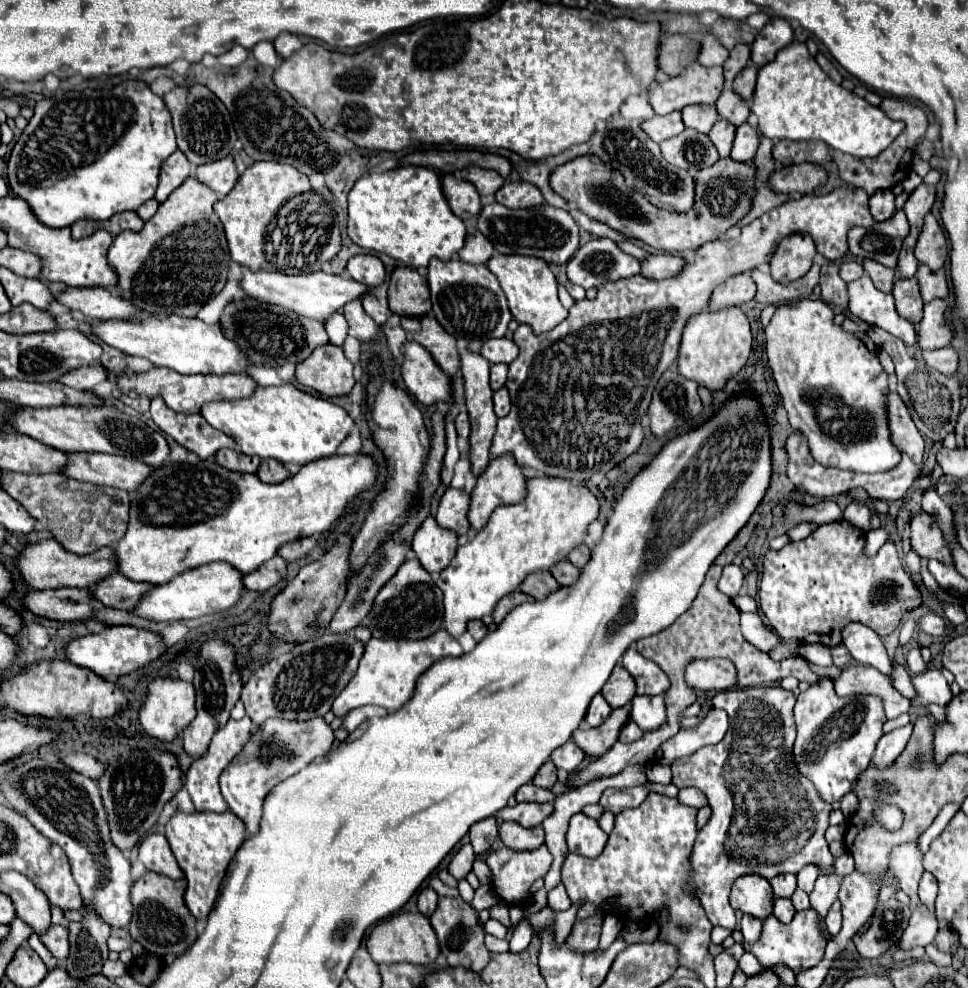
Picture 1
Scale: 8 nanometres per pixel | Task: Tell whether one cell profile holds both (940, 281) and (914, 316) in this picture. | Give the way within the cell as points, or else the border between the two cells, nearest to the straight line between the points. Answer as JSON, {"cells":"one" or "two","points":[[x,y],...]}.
{"cells":"two","points":[[916,276],[919,282],[921,297],[923,298],[924,303]]}

